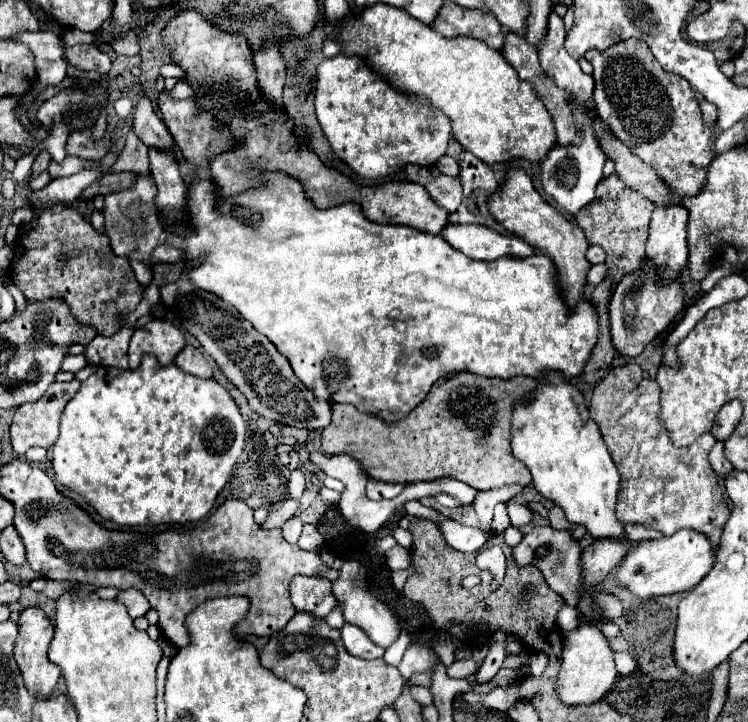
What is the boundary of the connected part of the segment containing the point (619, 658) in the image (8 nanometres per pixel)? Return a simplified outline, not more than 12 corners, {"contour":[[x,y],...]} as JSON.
{"contour":[[615,652],[617,672],[627,676],[637,670],[629,652]]}

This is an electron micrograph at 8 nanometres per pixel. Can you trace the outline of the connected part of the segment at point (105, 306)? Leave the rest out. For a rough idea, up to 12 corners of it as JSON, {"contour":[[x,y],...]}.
{"contour":[[33,206],[7,272],[115,336],[143,298],[73,206]]}

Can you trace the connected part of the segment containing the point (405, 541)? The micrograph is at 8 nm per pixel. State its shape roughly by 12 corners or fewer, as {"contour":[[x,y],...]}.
{"contour":[[395,528],[391,536],[405,548],[413,546],[413,534],[405,528]]}

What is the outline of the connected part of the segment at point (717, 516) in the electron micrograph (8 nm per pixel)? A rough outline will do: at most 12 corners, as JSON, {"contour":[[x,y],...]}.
{"contour":[[611,368],[589,414],[621,474],[615,516],[717,546],[731,516],[707,458],[657,436],[657,382]]}

